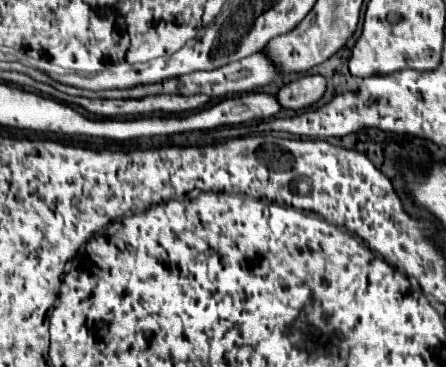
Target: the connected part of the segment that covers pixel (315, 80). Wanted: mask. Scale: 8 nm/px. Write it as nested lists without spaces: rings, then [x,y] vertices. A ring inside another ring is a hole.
[[[305,74],[289,84],[285,84],[277,98],[283,104],[283,108],[293,108],[293,110],[301,110],[307,108],[311,104],[315,104],[327,88],[327,78],[321,74]]]

